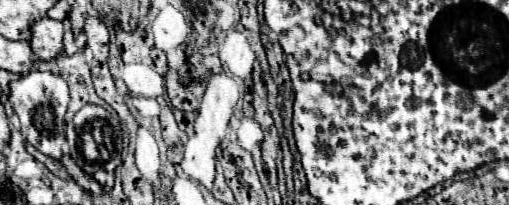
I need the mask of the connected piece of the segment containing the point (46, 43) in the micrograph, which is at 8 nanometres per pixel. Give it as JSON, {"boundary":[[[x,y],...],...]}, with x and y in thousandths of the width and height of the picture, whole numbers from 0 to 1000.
{"boundary":[[[86,83],[83,102],[67,102],[59,229],[75,288],[98,298],[122,259],[122,161],[126,132],[118,102]]]}

